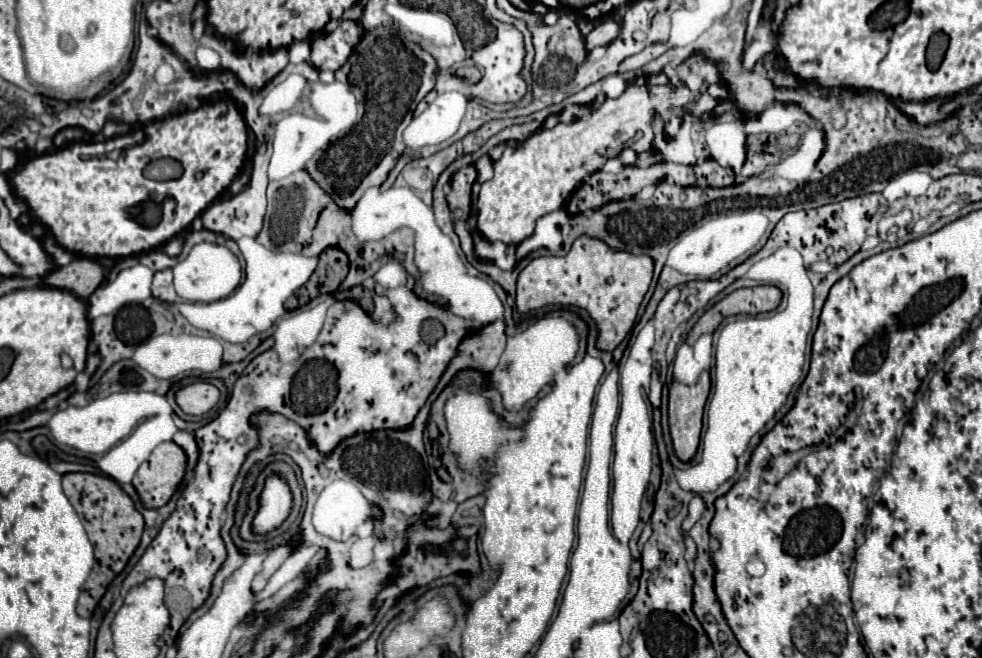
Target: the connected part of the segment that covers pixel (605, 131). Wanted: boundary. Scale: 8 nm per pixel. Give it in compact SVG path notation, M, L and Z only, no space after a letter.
M672 82L664 86L630 84L620 98L604 100L586 120L576 118L570 124L542 128L524 142L508 144L502 158L494 162L494 178L480 188L478 228L490 242L520 244L532 236L536 220L558 210L584 176L602 170L606 156L618 156L626 148L632 148L636 154L650 152L656 116L660 116L662 122L668 122L670 116L710 116L718 98L708 92L708 86L708 82L702 82L700 90L692 92L686 84L674 86Z

